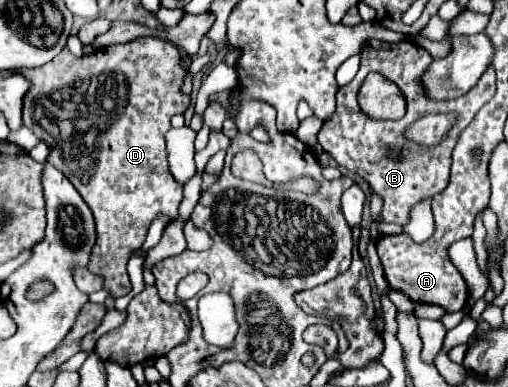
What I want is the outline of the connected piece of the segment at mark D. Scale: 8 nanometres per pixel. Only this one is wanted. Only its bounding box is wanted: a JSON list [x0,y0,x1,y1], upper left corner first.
[16,37,190,299]

